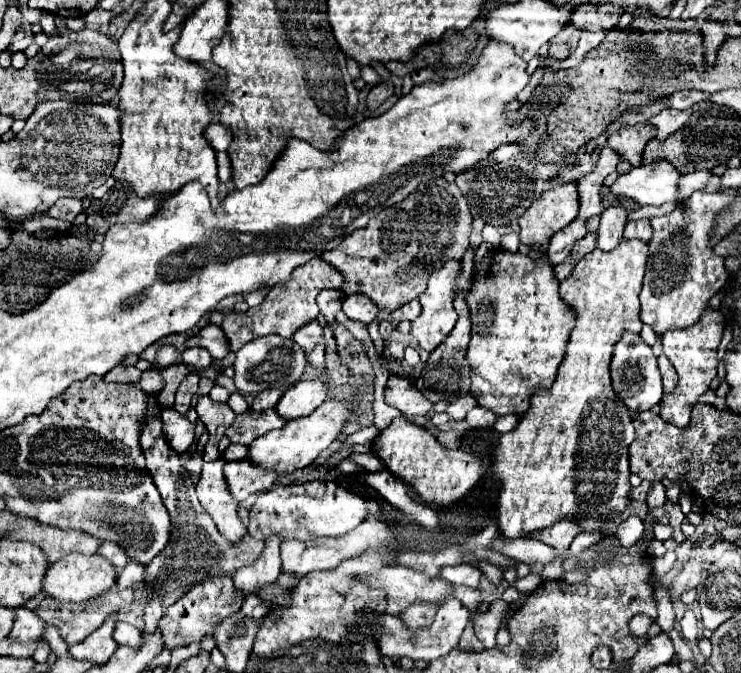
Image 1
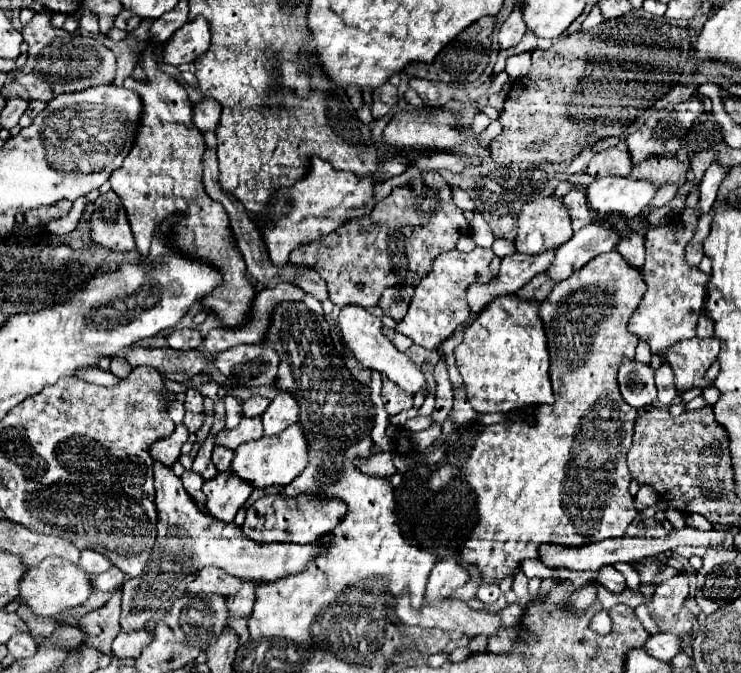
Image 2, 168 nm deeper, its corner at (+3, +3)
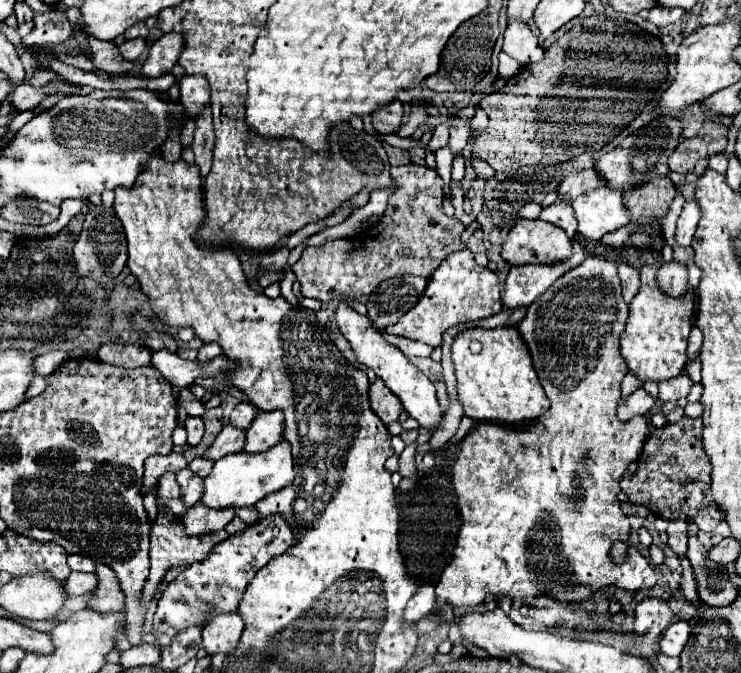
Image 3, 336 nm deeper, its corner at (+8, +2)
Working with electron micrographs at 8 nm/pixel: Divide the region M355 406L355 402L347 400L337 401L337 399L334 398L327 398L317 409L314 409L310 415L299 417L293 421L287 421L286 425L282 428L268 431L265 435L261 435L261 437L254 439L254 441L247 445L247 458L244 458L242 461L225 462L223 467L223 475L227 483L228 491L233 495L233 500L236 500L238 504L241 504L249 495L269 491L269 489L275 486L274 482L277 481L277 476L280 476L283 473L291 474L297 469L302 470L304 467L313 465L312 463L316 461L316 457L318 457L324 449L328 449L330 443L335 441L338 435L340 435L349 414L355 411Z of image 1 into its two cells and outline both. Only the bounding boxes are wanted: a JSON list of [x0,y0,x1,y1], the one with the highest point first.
[[247,398,355,476],[223,458,277,504]]

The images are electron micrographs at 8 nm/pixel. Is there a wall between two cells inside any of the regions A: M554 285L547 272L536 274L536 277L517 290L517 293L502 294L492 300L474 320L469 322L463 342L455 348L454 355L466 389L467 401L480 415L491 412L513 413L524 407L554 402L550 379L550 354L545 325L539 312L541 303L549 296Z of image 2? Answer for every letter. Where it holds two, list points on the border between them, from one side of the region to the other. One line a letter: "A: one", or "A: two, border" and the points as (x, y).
A: two, border (517, 293), (516, 295), (524, 300), (537, 300), (541, 302)

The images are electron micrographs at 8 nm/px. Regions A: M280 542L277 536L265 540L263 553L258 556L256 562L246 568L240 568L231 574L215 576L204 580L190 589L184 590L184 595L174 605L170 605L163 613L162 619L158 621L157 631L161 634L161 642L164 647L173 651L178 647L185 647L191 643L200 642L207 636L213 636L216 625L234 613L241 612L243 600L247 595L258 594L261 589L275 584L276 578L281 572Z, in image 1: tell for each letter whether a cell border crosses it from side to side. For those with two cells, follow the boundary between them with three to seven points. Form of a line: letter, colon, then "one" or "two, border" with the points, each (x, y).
A: two, border (232, 575), (232, 585), (244, 596)

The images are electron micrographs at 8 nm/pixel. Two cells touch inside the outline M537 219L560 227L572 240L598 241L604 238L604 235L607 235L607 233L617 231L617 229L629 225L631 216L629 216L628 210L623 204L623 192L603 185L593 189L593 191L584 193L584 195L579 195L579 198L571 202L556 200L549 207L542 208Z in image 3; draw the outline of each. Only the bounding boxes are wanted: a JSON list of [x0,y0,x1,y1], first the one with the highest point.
[[570,185,629,241],[537,202,577,240]]

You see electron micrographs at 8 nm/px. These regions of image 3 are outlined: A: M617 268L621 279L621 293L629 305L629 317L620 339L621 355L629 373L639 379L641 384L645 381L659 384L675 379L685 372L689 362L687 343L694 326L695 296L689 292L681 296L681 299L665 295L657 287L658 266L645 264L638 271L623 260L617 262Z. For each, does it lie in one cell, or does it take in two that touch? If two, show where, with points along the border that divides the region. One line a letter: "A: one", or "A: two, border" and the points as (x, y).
A: two, border (639, 271), (639, 287), (629, 305)

